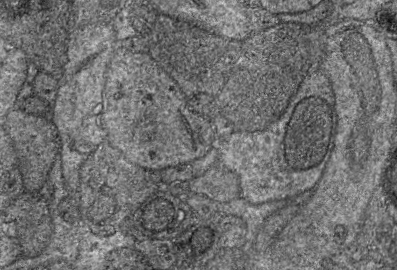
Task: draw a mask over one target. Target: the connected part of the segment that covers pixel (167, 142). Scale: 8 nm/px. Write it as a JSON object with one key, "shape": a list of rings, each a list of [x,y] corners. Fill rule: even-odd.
{"shape":[[[118,41],[106,71],[106,82],[102,96],[102,125],[106,131],[106,139],[113,147],[118,149],[129,162],[151,172],[159,172],[164,168],[181,164],[190,164],[193,160],[204,156],[216,144],[216,135],[211,120],[197,114],[188,107],[187,98],[175,80],[158,65],[148,52],[129,51],[126,48],[118,46]]]}

